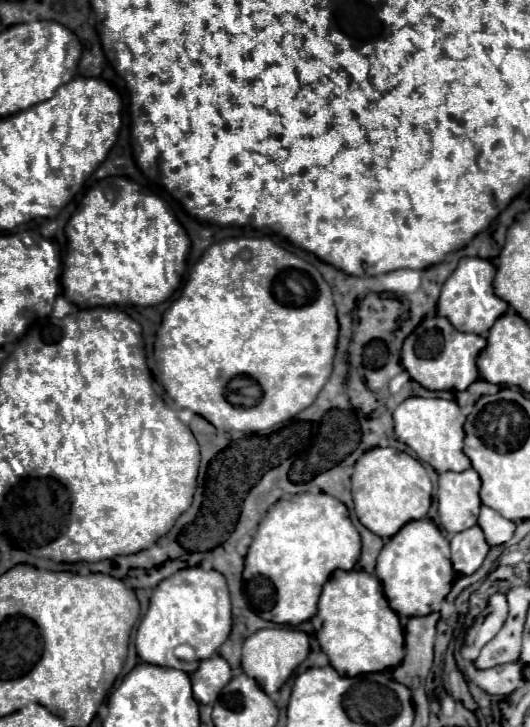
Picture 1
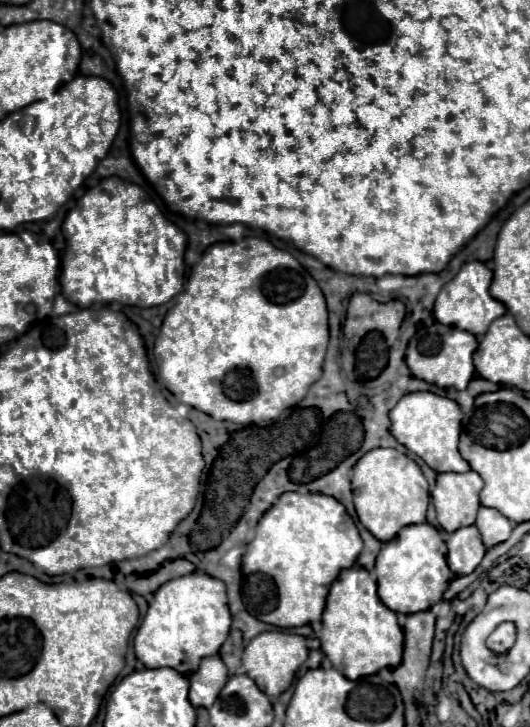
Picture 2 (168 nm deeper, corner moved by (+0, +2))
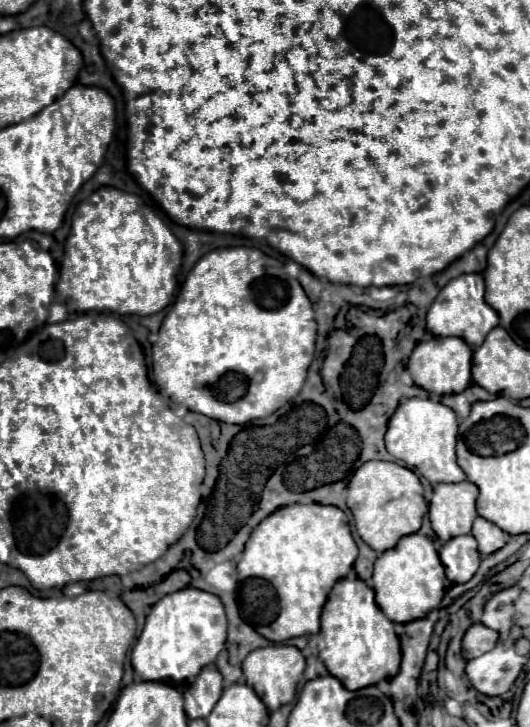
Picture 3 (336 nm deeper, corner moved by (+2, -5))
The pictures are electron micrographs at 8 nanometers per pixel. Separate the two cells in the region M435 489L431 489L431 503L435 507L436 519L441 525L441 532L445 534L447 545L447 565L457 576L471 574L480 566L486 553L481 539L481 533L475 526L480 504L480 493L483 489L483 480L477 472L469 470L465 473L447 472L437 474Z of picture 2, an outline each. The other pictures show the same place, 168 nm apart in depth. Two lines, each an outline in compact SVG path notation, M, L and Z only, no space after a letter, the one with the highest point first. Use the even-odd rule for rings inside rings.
M447 472L437 474L435 489L431 489L431 503L441 532L447 535L475 524L480 504L483 480L477 472Z
M465 526L453 533L448 533L445 541L447 565L456 577L469 575L480 566L486 548L477 526Z

